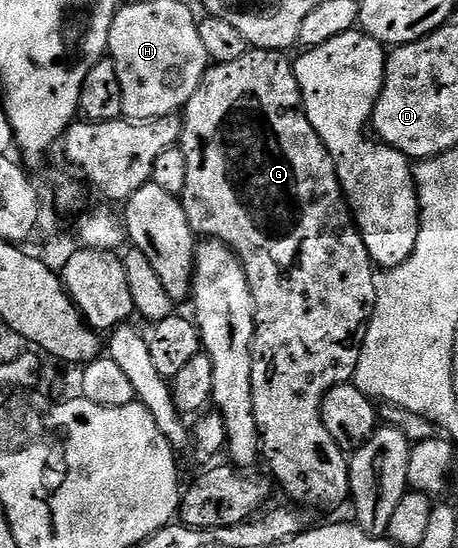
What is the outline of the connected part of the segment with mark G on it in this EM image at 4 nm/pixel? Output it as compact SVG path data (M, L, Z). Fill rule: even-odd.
M248 48L241 59L233 59L233 63L224 65L212 64L207 74L201 79L197 91L193 91L193 99L181 110L183 134L179 136L178 148L185 155L185 191L181 195L185 215L189 219L189 227L200 238L224 241L243 265L247 282L251 285L251 294L255 300L255 338L251 344L251 374L253 375L253 415L257 419L261 457L271 464L270 476L275 476L274 484L287 492L286 500L299 507L312 505L315 509L335 509L338 505L346 506L349 501L349 457L344 449L333 443L333 435L325 431L325 423L321 419L320 407L325 395L334 385L346 385L357 371L359 356L363 350L363 340L367 334L367 324L375 310L375 275L369 251L361 239L359 229L347 208L347 200L343 198L341 183L337 179L337 171L325 143L313 131L313 123L303 110L303 96L297 83L297 75L292 58L283 51L274 49Z

